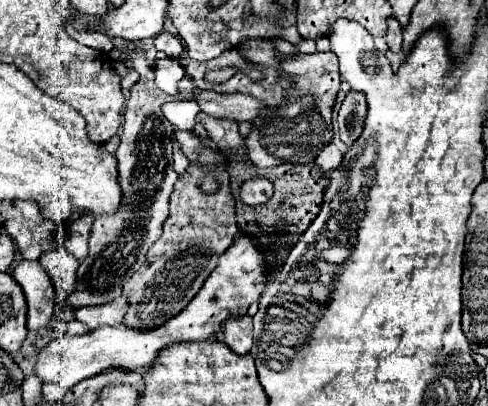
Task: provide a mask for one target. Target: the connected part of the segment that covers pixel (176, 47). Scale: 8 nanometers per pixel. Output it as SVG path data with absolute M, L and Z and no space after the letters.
M160 33L160 35L156 35L154 45L156 45L158 51L166 53L168 57L180 57L182 55L182 43L172 33Z

